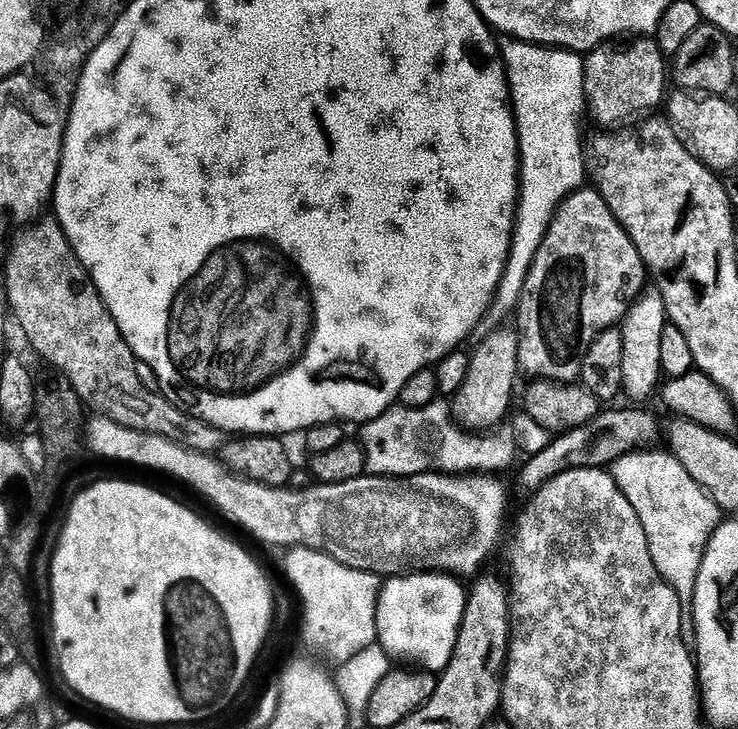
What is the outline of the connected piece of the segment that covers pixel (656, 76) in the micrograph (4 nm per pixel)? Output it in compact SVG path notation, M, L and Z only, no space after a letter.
M636 38L625 48L601 46L593 48L584 56L585 98L587 111L604 130L620 126L623 120L635 121L643 117L651 108L665 103L664 56L652 38Z

